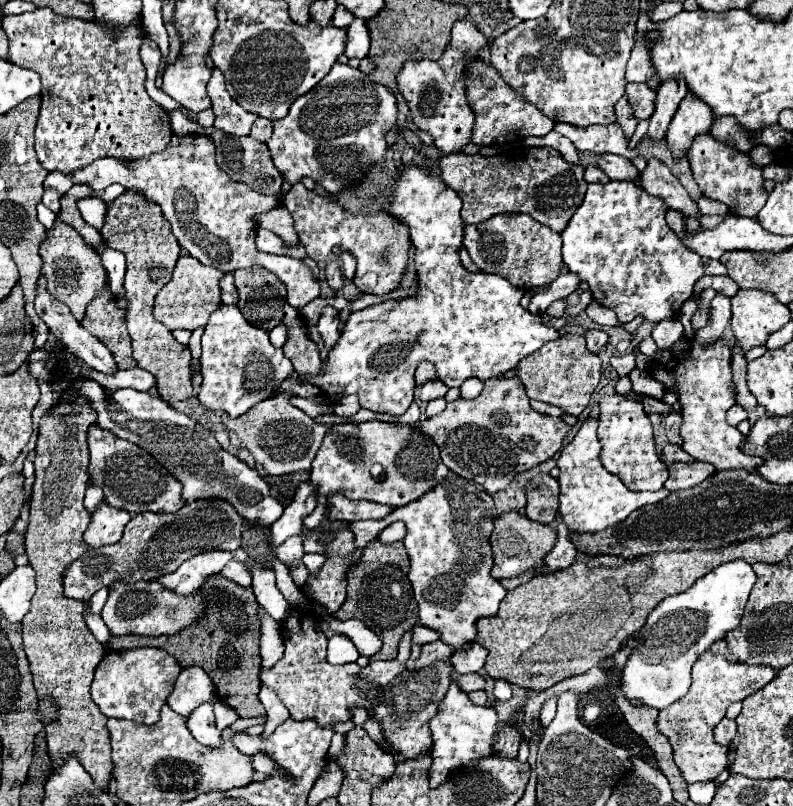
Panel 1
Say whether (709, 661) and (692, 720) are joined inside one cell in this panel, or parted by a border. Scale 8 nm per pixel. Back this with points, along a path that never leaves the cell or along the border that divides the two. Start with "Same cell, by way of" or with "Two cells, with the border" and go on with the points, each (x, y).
Same cell, by way of (708, 692)

